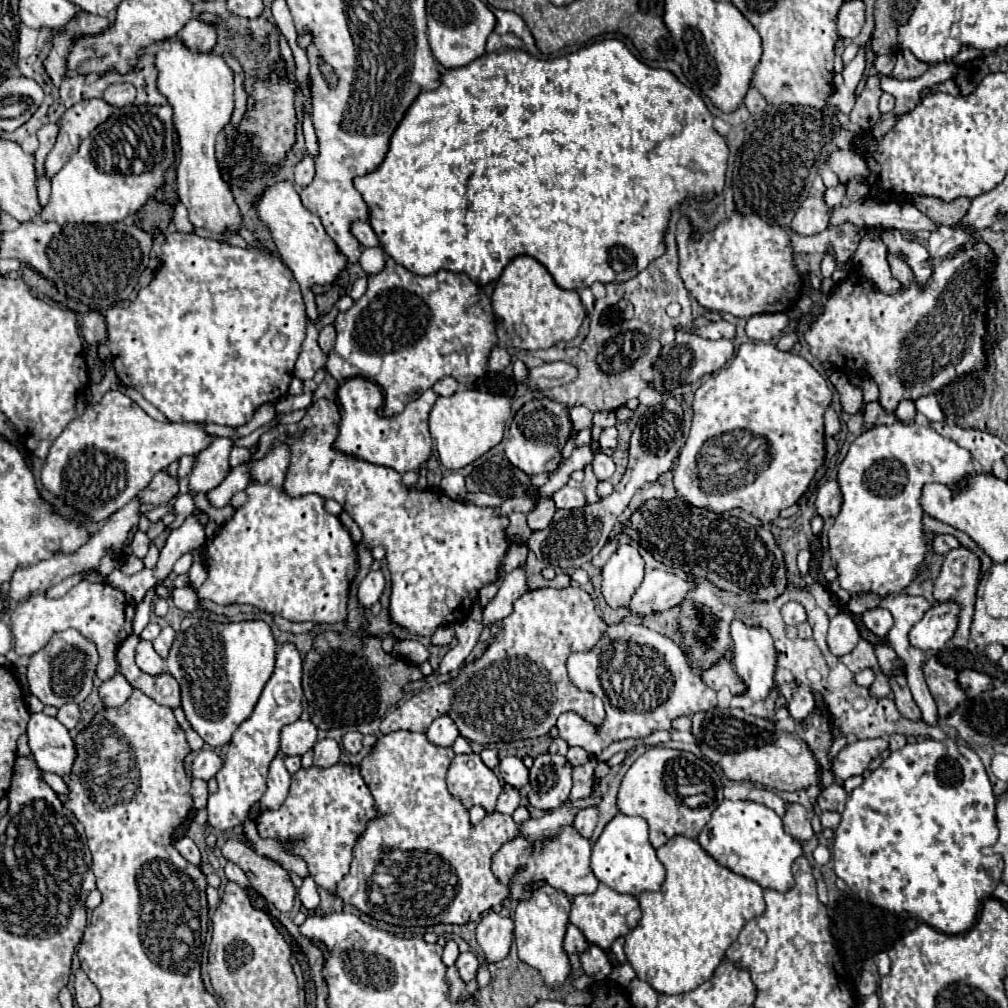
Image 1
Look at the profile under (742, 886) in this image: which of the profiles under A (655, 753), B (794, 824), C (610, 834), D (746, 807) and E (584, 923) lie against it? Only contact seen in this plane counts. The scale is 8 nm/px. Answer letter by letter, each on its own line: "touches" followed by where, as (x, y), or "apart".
A: touches (673, 836)
B: apart
C: touches (664, 877)
D: touches (727, 867)
E: touches (639, 917)

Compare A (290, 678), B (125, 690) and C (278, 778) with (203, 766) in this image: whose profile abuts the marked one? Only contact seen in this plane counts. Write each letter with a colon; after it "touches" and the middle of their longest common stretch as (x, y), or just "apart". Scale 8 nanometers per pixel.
A: touches (221, 768)
B: apart
C: apart

